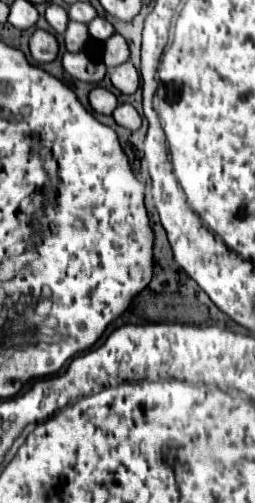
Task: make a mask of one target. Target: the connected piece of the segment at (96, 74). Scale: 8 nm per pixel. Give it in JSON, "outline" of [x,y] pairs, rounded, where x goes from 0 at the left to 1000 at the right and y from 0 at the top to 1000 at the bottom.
{"outline":[[[310,101],[310,105],[255,105],[247,109],[247,137],[310,157],[310,161],[341,161],[341,165],[388,165],[412,153],[412,129],[404,125],[357,125],[349,113]]]}

